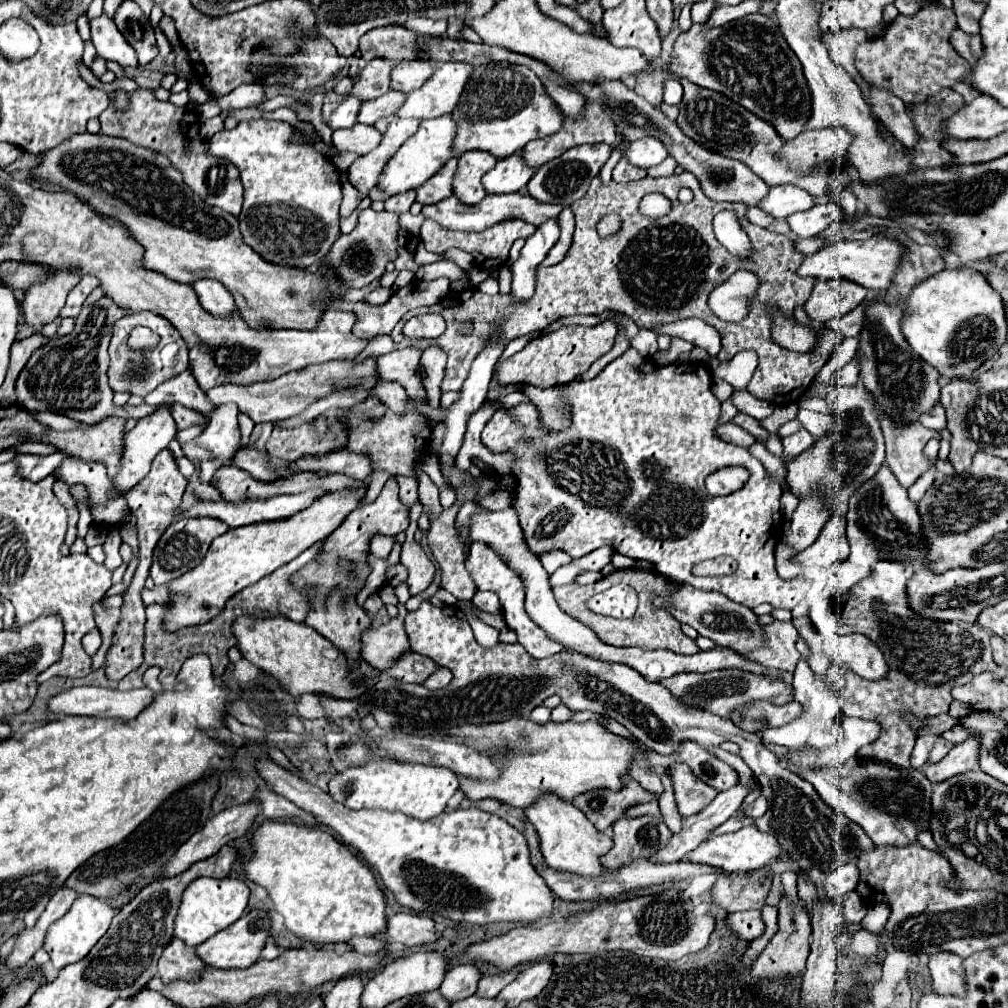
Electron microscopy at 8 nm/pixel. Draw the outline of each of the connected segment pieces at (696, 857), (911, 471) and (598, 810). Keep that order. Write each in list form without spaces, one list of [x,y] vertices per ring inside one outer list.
[[[743,827],[735,833],[725,833],[719,837],[713,837],[705,843],[701,843],[701,847],[697,847],[695,851],[691,851],[689,859],[693,863],[705,863],[705,865],[713,865],[719,867],[723,871],[739,871],[739,873],[747,873],[747,871],[757,871],[761,867],[771,865],[773,861],[777,861],[781,857],[781,845],[777,843],[777,839],[773,839],[773,835],[769,833],[761,833],[755,827]]]
[[[879,409],[877,417],[881,421],[881,429],[885,435],[889,467],[903,487],[911,487],[929,467],[935,467],[937,463],[937,459],[929,459],[923,453],[933,433],[925,429],[921,423],[911,423],[909,427],[895,425],[891,419],[881,415]]]
[[[631,777],[625,779],[625,787],[621,791],[589,791],[585,795],[575,797],[571,803],[585,813],[585,817],[603,833],[611,829],[611,825],[625,817],[625,811],[633,807],[633,803],[647,803],[657,801],[651,791],[645,791],[637,781]]]

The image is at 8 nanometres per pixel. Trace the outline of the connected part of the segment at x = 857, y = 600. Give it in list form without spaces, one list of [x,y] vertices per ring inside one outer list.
[[[883,561],[873,565],[873,575],[869,579],[863,579],[861,583],[855,583],[853,589],[849,591],[849,599],[839,617],[839,633],[861,633],[867,635],[873,643],[877,643],[877,647],[885,655],[885,661],[889,663],[887,679],[867,681],[861,679],[857,673],[849,671],[847,667],[839,667],[839,669],[831,667],[833,683],[837,683],[837,689],[843,695],[843,713],[861,719],[875,719],[883,725],[881,737],[875,743],[861,747],[857,755],[891,763],[895,767],[909,767],[909,757],[917,741],[917,733],[911,727],[911,723],[903,719],[903,713],[911,713],[915,719],[927,719],[947,713],[953,701],[951,689],[955,685],[965,685],[969,683],[969,679],[973,679],[973,675],[991,671],[995,667],[993,649],[989,643],[991,639],[989,631],[981,629],[977,623],[937,623],[937,619],[921,619],[909,607],[909,595],[905,591],[905,585],[913,577],[913,573],[915,571],[909,561]]]

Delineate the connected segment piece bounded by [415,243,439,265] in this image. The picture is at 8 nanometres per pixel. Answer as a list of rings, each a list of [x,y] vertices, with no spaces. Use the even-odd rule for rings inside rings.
[[[419,243],[419,247],[417,247],[417,251],[415,251],[415,261],[419,263],[419,265],[427,265],[427,263],[434,263],[439,259],[437,255],[433,255],[433,253],[429,253],[427,249],[425,249],[425,245],[423,243]]]

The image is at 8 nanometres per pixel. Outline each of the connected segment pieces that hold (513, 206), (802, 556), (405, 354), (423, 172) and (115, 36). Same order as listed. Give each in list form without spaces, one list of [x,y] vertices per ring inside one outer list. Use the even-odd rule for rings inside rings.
[[[489,193],[483,201],[475,203],[475,205],[467,205],[467,203],[461,203],[459,199],[455,197],[447,197],[443,199],[441,203],[435,203],[435,205],[425,205],[423,207],[423,215],[427,219],[433,219],[437,221],[441,227],[445,229],[455,229],[455,231],[485,231],[487,227],[499,223],[499,221],[505,221],[505,219],[511,219],[511,217],[519,217],[531,225],[541,225],[545,223],[549,217],[557,217],[561,213],[561,205],[551,205],[551,203],[541,203],[529,195],[521,195],[521,193],[509,193],[509,195],[493,195]]]
[[[835,515],[823,527],[819,539],[809,549],[793,557],[793,563],[799,563],[803,567],[831,567],[837,561],[845,561],[847,555],[849,541],[845,535],[845,519],[841,515]]]
[[[417,347],[397,349],[397,351],[391,351],[383,357],[379,357],[379,361],[377,361],[379,379],[399,381],[405,387],[409,397],[423,399],[425,391],[423,391],[421,375],[417,375],[419,373],[419,357],[421,357],[421,351]]]
[[[441,115],[441,117],[429,119],[429,121],[425,119],[419,125],[417,133],[401,145],[401,149],[393,155],[393,159],[389,159],[377,185],[387,195],[397,195],[397,193],[405,193],[415,187],[421,187],[421,183],[425,183],[429,177],[433,177],[453,157],[455,135],[457,135],[457,123],[453,121],[451,115]]]
[[[101,15],[91,21],[91,41],[97,49],[97,55],[107,61],[117,61],[123,67],[135,67],[137,57],[129,47],[125,37],[119,33],[111,17]]]

